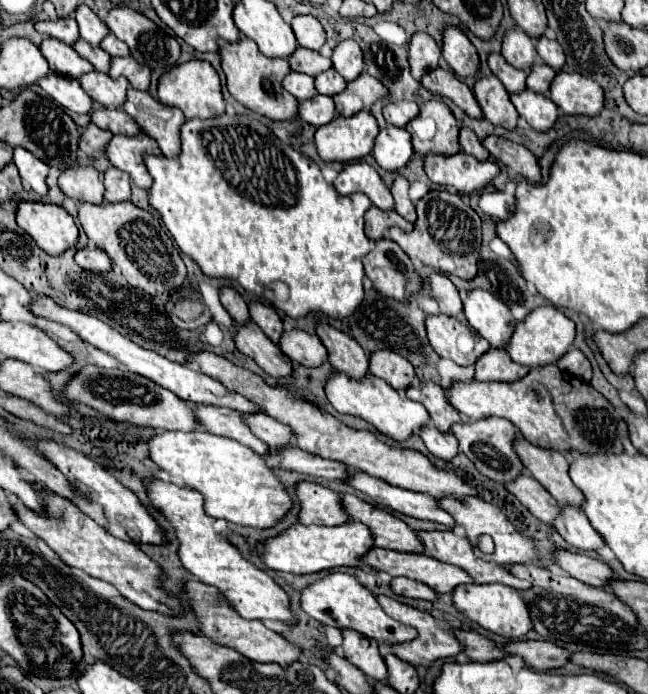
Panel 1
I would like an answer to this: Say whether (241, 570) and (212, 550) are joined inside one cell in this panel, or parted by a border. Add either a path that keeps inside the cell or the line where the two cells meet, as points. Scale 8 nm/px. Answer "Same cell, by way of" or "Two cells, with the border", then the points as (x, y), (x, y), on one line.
Same cell, by way of (215, 574)

